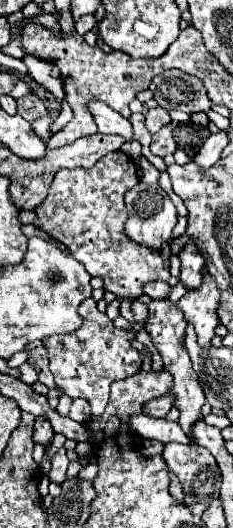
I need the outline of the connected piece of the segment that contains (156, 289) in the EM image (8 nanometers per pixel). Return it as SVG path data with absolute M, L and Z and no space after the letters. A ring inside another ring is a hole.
M153 281L153 283L147 283L143 287L143 291L151 297L151 299L167 299L169 293L171 293L171 285L169 283L163 283L163 281Z

